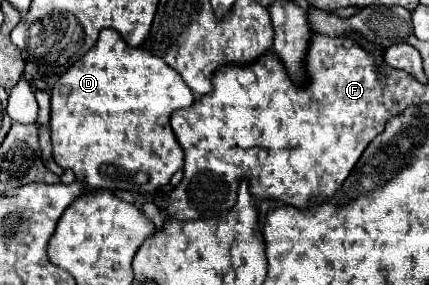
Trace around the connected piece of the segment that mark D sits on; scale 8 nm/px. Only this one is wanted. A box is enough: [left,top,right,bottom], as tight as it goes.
[50,29,194,195]

